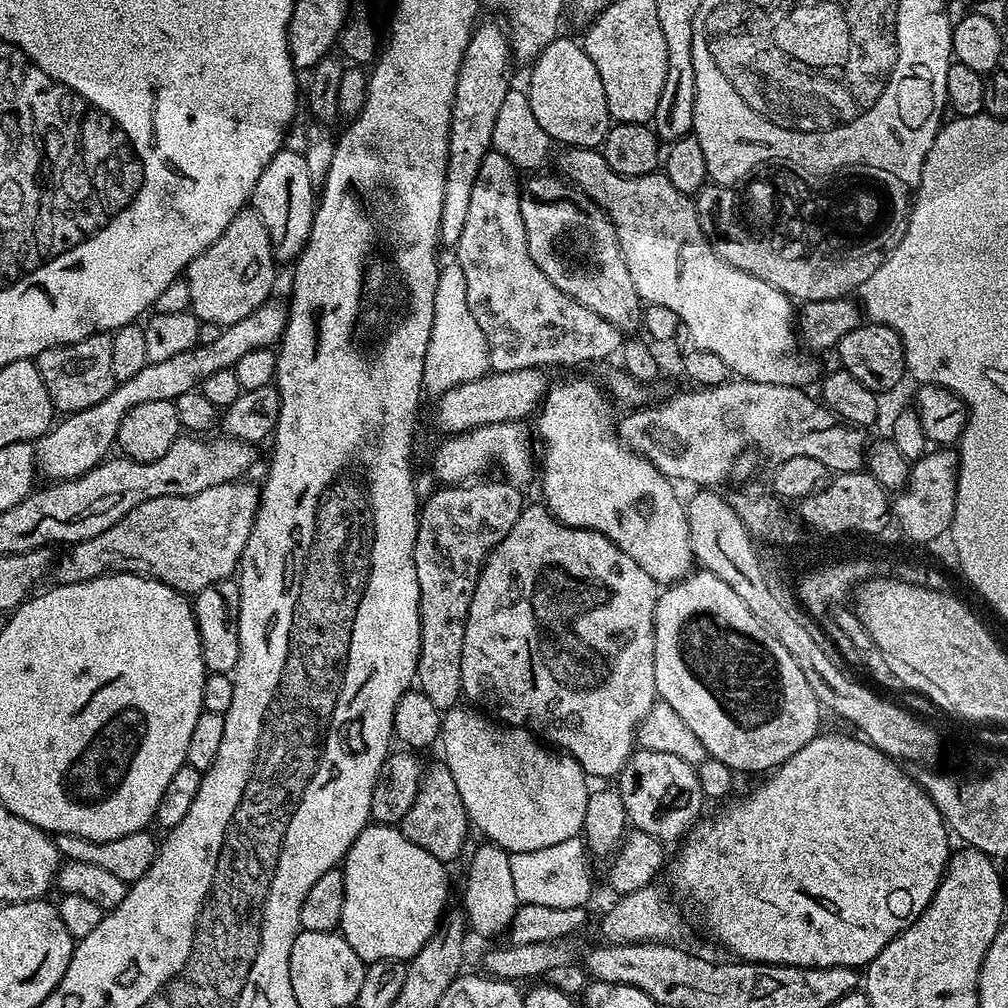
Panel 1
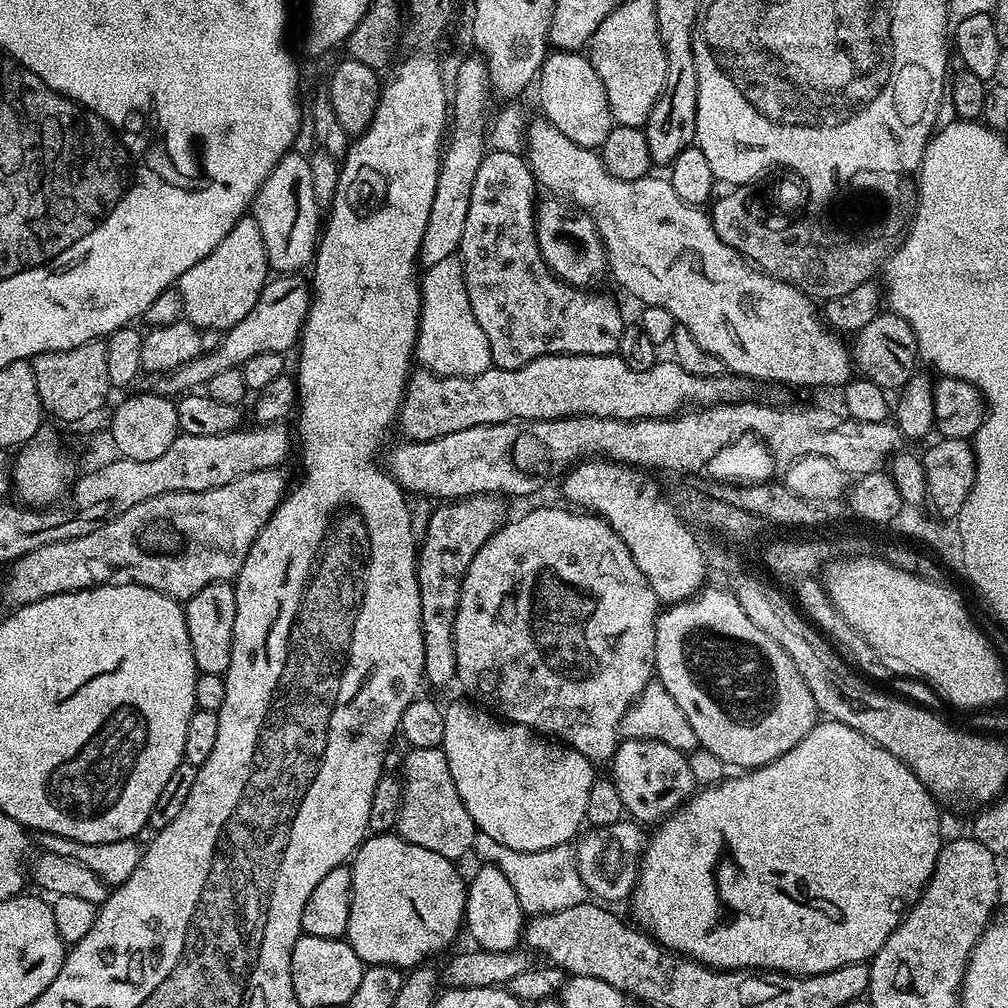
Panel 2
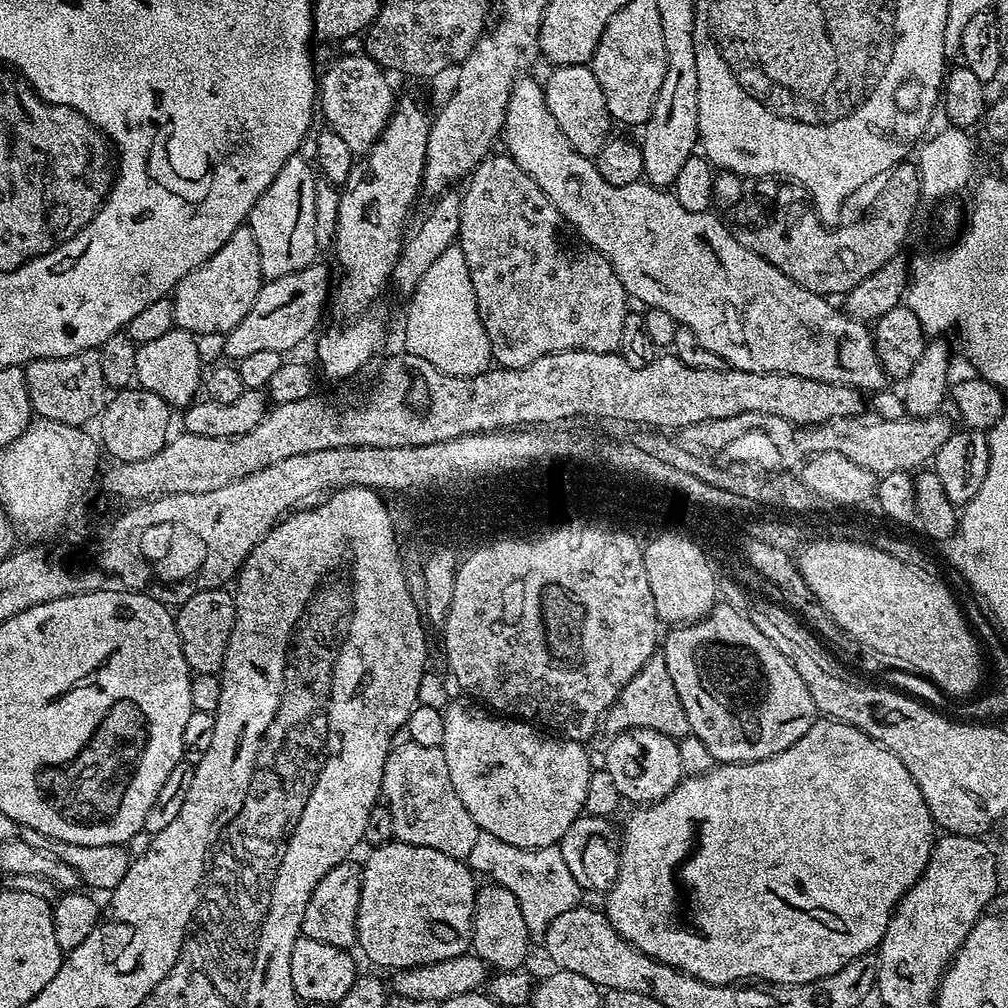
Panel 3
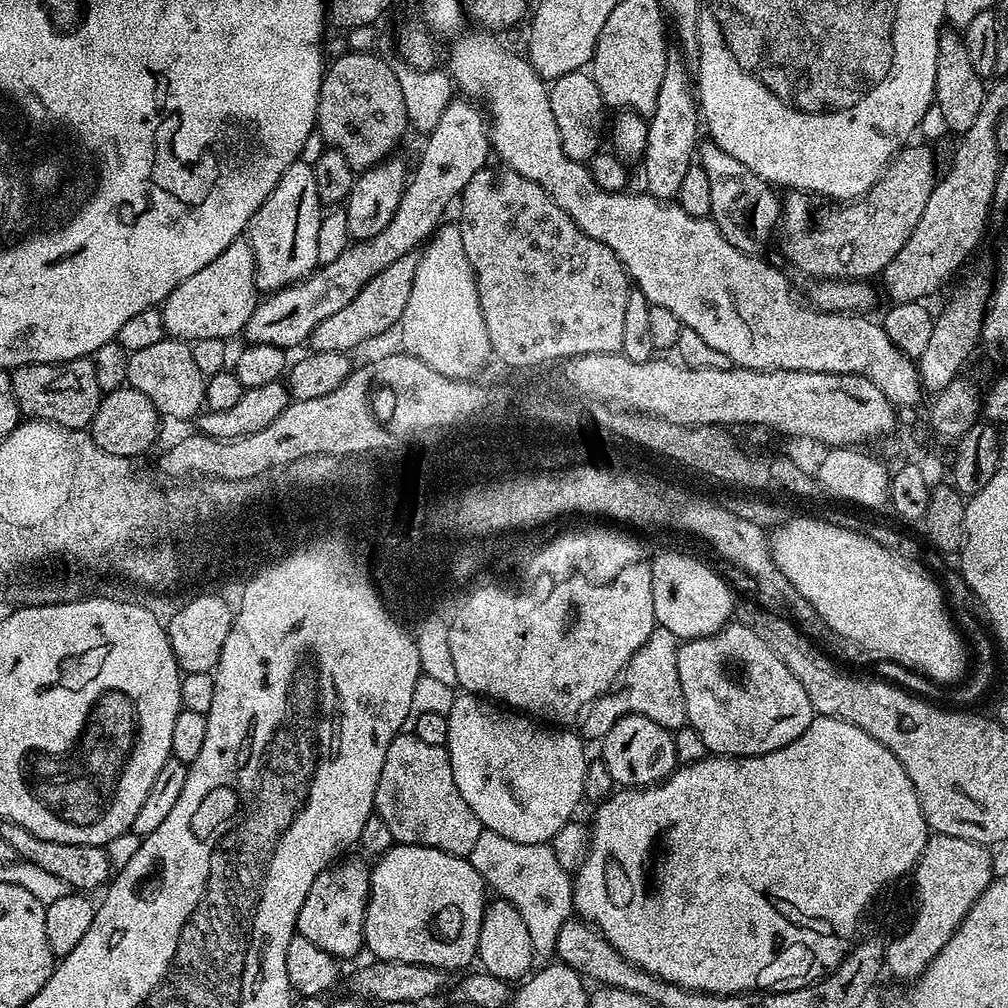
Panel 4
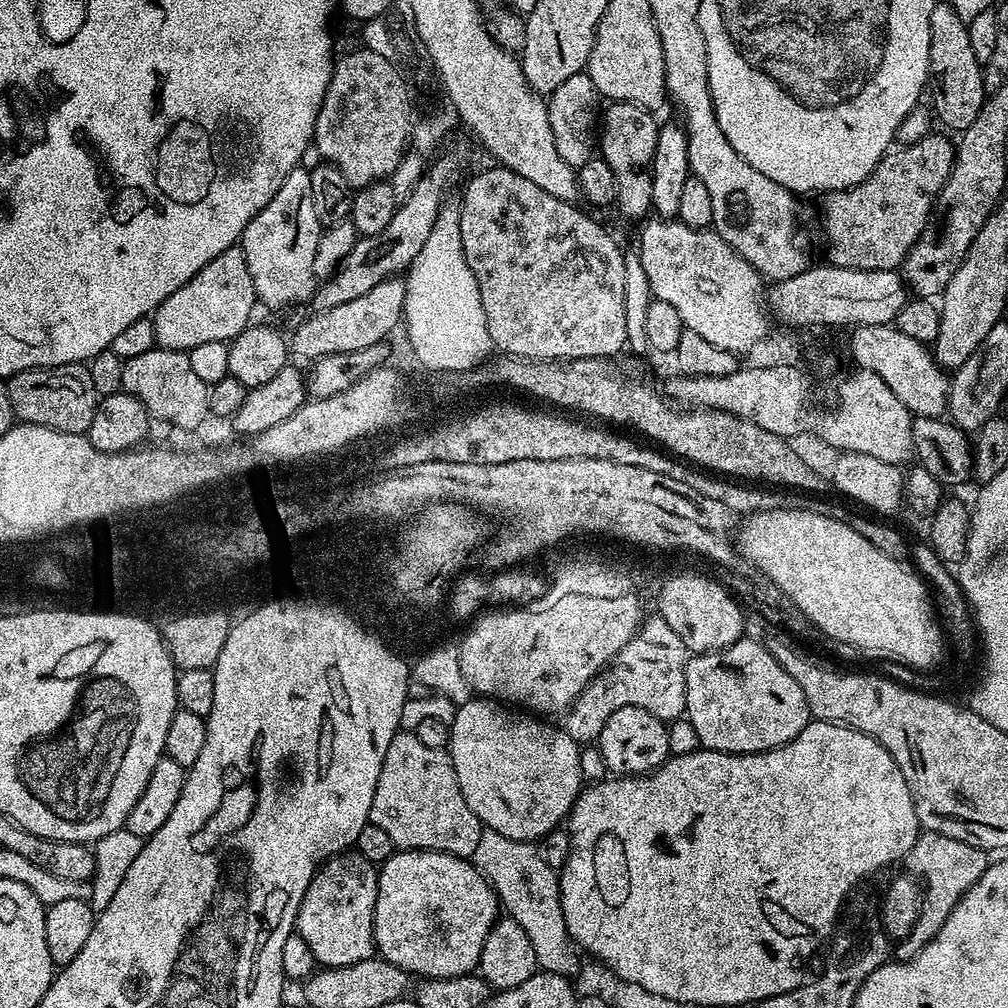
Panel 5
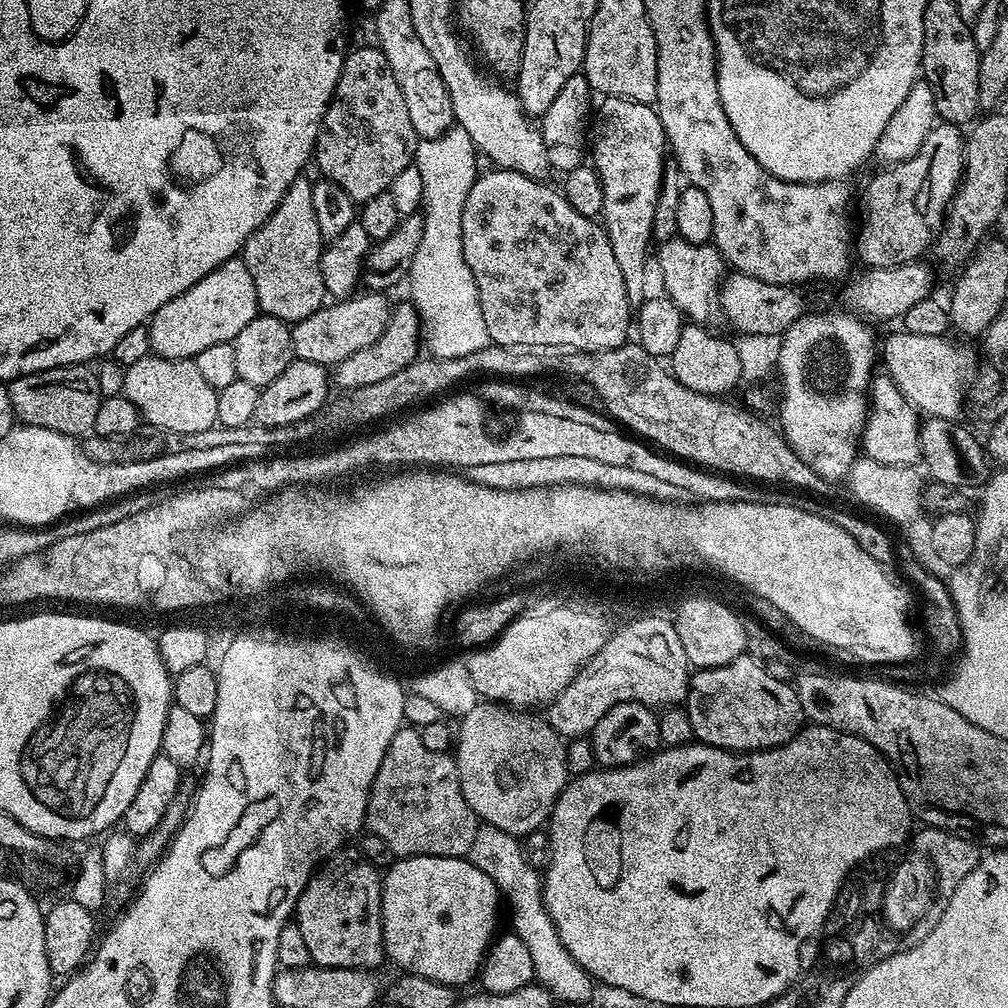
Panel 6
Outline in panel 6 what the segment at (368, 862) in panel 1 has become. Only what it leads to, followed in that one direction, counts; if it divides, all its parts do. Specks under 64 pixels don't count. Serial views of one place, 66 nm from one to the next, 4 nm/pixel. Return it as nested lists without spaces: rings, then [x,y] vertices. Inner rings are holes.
[[[406,856],[397,859],[382,876],[380,917],[384,923],[384,951],[389,961],[393,960],[400,967],[400,970],[414,976],[430,978],[434,982],[453,986],[461,986],[460,984],[466,983],[471,976],[473,979],[479,973],[480,966],[484,962],[484,956],[492,947],[493,939],[497,935],[496,919],[499,918],[500,912],[502,916],[502,897],[496,889],[496,884],[489,876],[482,874],[482,870],[478,870],[478,866],[474,866],[471,860],[467,858],[459,856]]]

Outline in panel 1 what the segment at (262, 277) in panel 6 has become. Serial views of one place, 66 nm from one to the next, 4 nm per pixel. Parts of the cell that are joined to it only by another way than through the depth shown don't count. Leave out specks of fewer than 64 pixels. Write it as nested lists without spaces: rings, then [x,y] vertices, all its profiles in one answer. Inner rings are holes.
[[[281,150],[274,154],[274,158],[270,158],[270,166],[262,170],[262,178],[258,178],[250,201],[251,207],[255,208],[270,234],[272,253],[280,262],[295,261],[306,246],[312,225],[312,214],[318,199],[310,182],[309,171],[306,170],[303,151],[288,151]]]

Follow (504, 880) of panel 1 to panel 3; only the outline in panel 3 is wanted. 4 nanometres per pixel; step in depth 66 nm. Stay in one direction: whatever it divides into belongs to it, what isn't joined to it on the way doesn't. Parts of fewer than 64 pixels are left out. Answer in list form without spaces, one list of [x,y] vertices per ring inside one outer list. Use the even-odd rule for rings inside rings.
[[[491,882],[477,887],[476,901],[474,902],[474,926],[472,927],[472,946],[471,951],[478,958],[482,958],[489,969],[502,972],[513,972],[515,968],[524,968],[524,959],[528,956],[528,940],[530,934],[526,930],[526,918],[522,918],[522,906],[518,906],[518,898],[510,894],[501,884]]]

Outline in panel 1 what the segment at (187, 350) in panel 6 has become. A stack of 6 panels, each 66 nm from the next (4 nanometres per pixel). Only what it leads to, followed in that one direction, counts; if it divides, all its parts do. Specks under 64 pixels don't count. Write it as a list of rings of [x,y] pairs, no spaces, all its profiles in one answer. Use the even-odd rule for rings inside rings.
[[[251,206],[244,207],[226,226],[224,233],[203,252],[198,254],[198,258],[191,260],[186,269],[186,279],[190,286],[190,309],[193,316],[201,322],[214,322],[221,326],[227,326],[246,318],[258,306],[262,306],[264,301],[273,295],[272,287],[276,284],[276,267],[278,261],[276,255],[272,253],[272,243],[270,234],[262,222],[262,218]]]

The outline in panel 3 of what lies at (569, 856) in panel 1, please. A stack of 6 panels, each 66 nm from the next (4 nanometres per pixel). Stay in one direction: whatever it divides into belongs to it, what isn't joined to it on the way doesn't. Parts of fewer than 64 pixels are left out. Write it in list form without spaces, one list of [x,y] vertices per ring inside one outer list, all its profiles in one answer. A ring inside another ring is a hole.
[[[480,832],[474,841],[474,847],[466,861],[473,873],[487,878],[491,883],[501,884],[514,898],[518,898],[518,906],[522,906],[522,918],[526,918],[526,930],[533,937],[543,937],[544,932],[558,918],[558,914],[566,914],[566,910],[577,907],[581,903],[582,889],[570,874],[559,847],[523,848],[510,846],[510,842],[502,842],[502,838],[494,838],[494,834]]]

